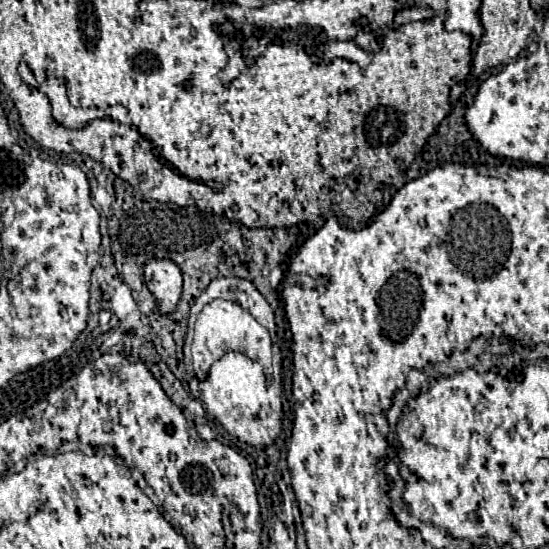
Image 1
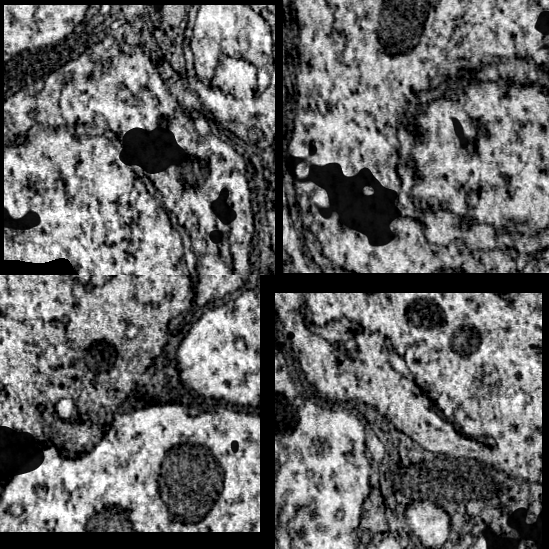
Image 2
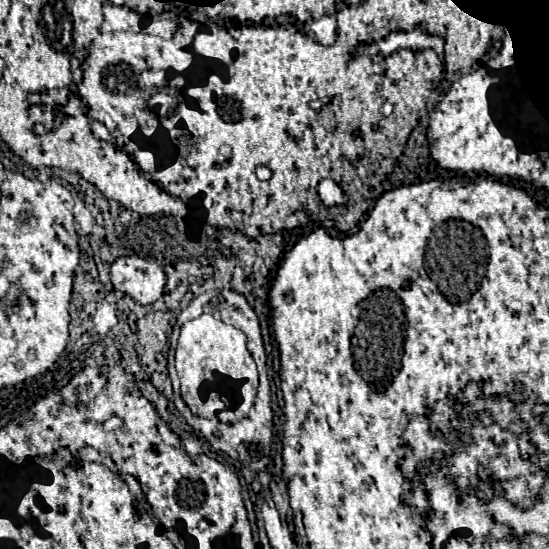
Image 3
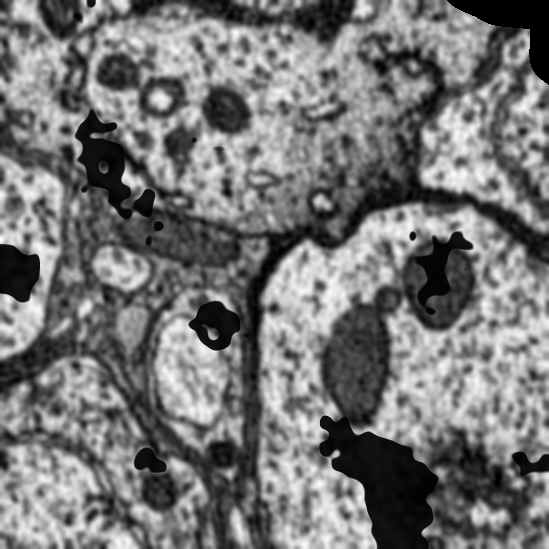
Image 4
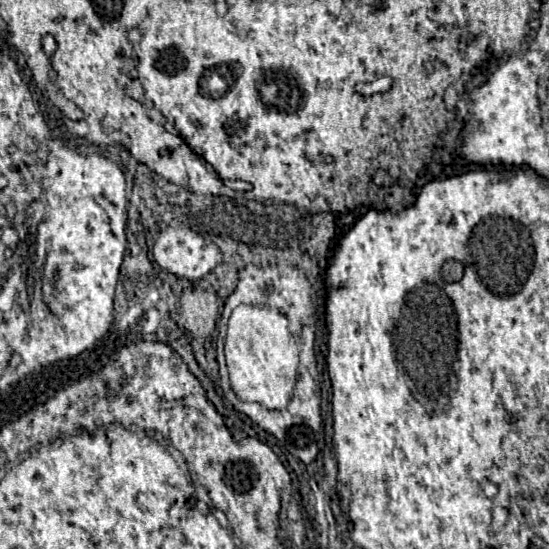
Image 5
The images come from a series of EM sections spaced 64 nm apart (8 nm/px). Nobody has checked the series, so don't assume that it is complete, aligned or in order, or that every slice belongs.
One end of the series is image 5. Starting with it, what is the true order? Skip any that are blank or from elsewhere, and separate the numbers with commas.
5, 4, 3, 2, 1

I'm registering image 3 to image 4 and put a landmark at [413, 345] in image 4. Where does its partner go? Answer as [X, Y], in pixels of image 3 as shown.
[434, 327]

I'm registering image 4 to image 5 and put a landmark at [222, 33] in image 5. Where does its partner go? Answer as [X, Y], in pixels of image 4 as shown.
[172, 48]

